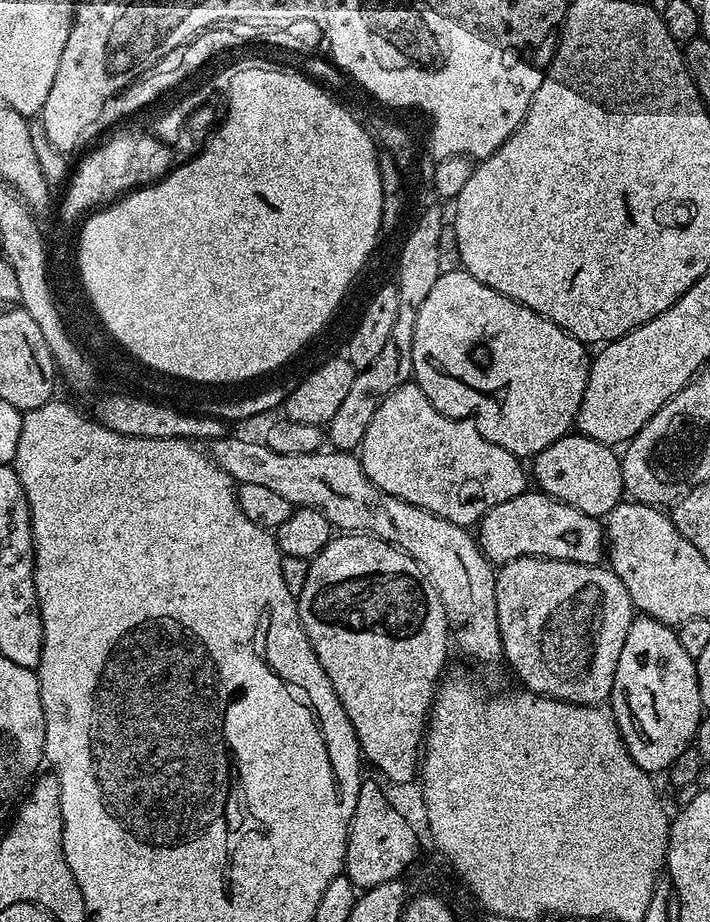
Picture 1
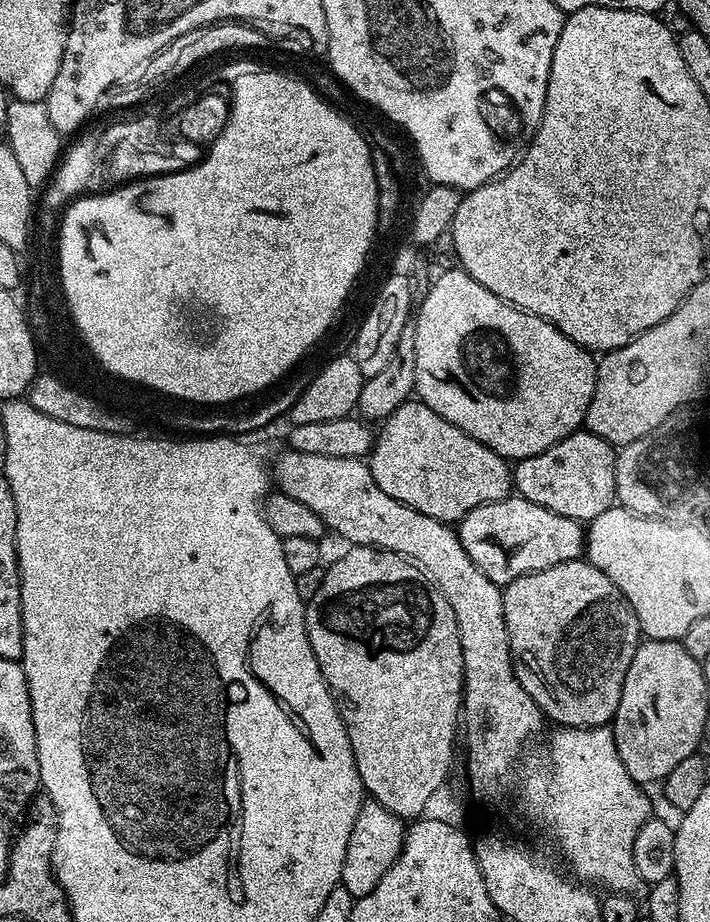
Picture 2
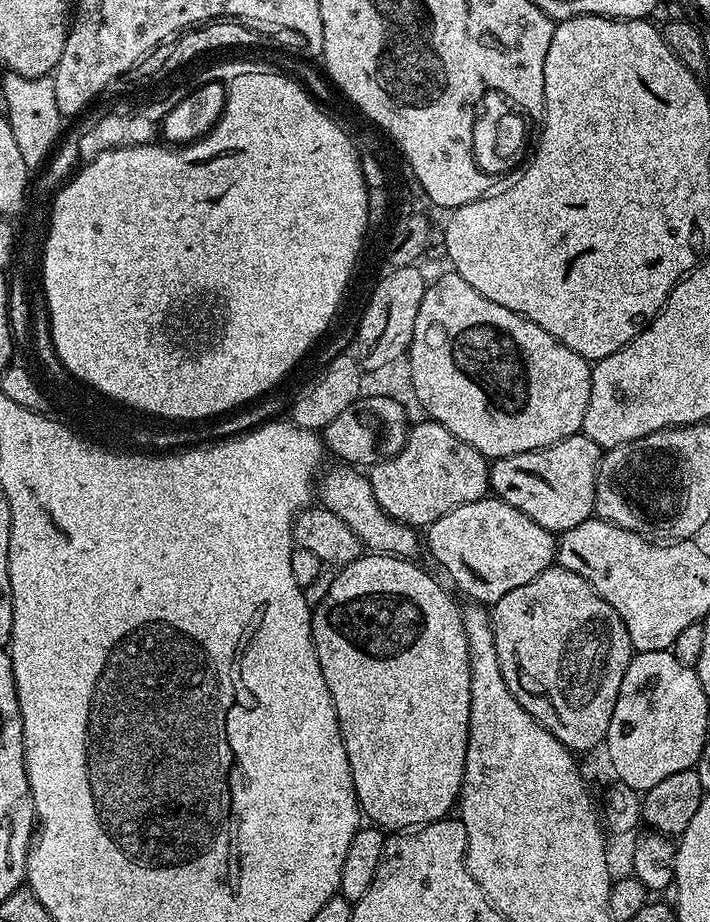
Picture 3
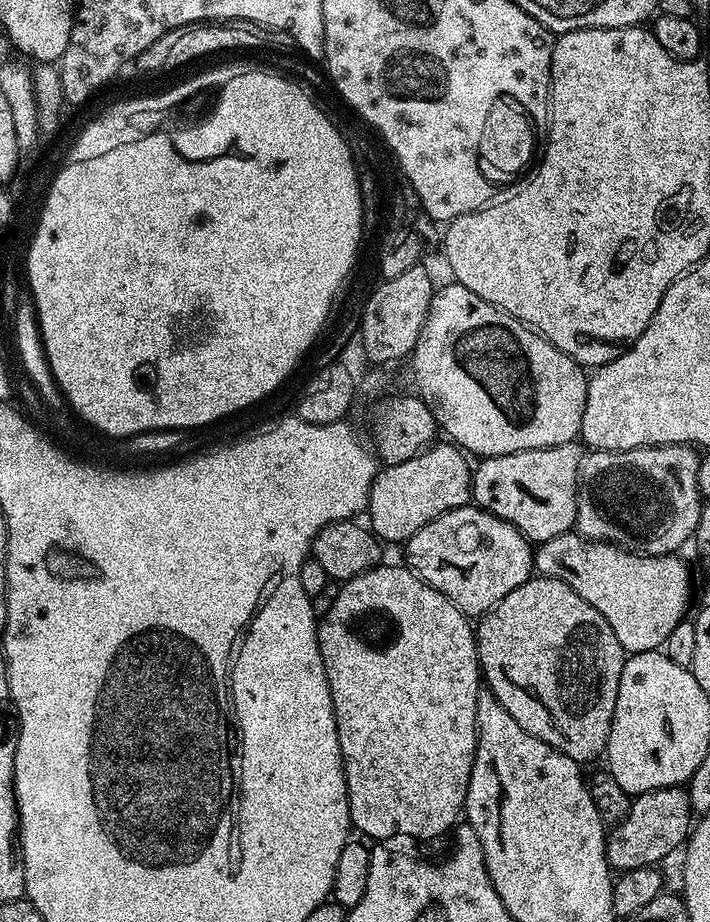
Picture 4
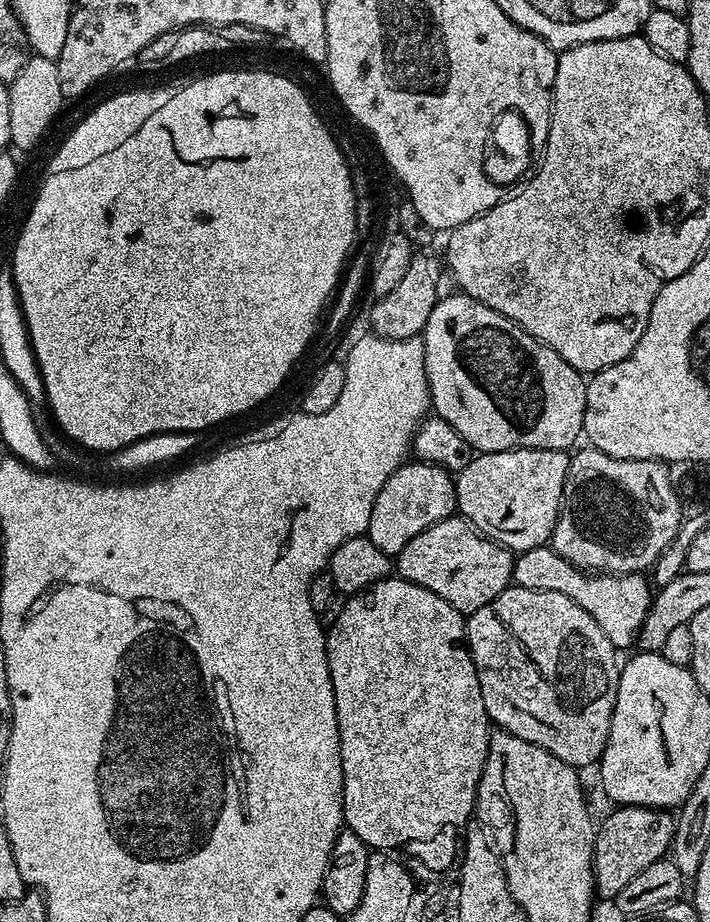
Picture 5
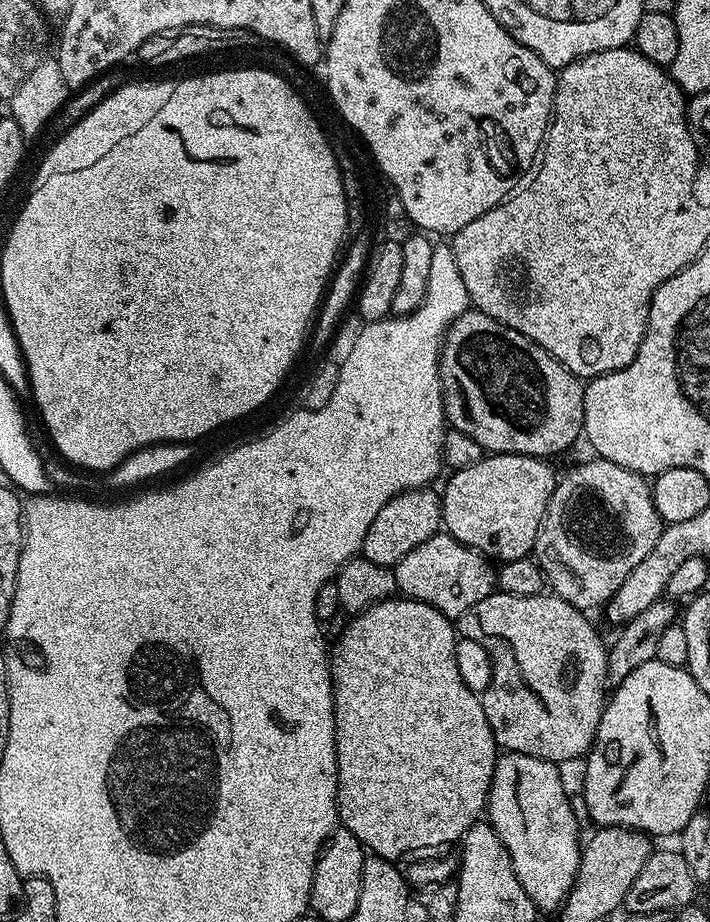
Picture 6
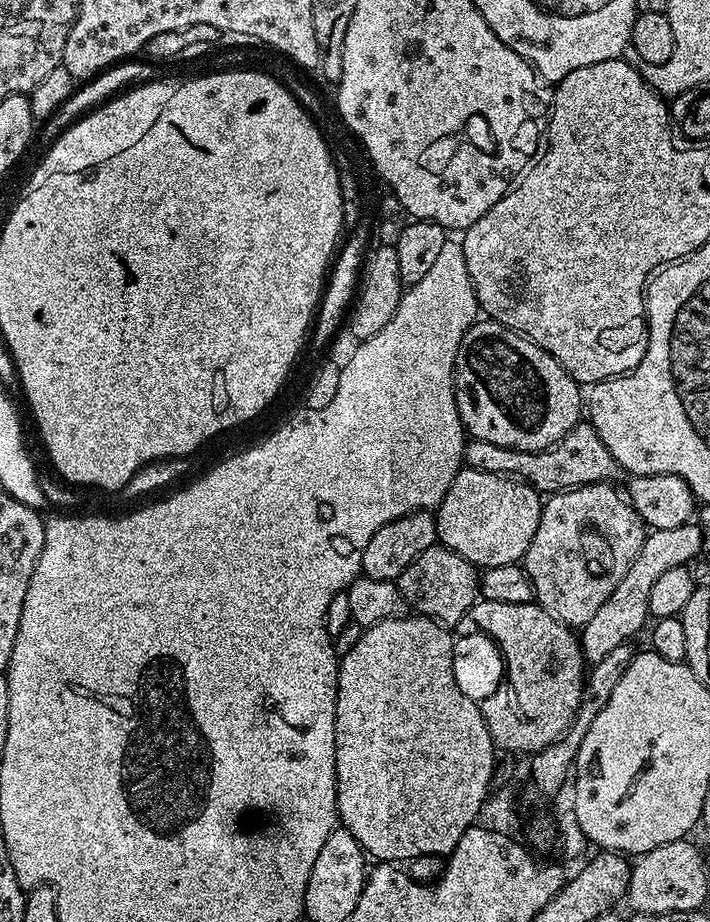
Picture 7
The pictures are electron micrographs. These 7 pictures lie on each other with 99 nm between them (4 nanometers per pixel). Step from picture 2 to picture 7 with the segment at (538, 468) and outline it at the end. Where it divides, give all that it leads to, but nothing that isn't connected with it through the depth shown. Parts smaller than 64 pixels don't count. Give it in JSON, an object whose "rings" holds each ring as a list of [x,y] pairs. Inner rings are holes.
{"rings":[[[464,466],[454,482],[450,482],[450,490],[446,490],[440,507],[435,509],[436,539],[480,570],[520,564],[530,542],[534,542],[541,507],[541,493],[523,480],[486,474]]]}

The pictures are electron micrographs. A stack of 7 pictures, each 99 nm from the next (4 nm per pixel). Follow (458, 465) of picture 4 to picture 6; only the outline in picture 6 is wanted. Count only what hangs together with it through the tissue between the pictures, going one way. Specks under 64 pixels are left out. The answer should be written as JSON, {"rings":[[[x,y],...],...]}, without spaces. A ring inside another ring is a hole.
{"rings":[[[431,487],[411,488],[386,502],[382,510],[378,510],[378,518],[370,522],[370,530],[366,530],[366,538],[362,542],[360,552],[363,559],[374,562],[378,566],[392,568],[414,546],[426,542],[426,538],[435,536],[442,528],[442,510],[440,509],[440,496],[432,493]]]}

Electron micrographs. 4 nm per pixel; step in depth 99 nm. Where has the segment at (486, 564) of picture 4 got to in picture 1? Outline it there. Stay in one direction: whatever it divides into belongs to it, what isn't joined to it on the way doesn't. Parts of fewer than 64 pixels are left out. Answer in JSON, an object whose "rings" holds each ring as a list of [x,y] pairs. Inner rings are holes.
{"rings":[[[526,490],[518,494],[518,498],[510,498],[510,502],[494,506],[494,510],[480,517],[479,528],[480,550],[485,559],[496,566],[527,556],[599,565],[606,552],[606,532],[597,517],[582,514],[582,510],[561,504],[539,490]]]}

